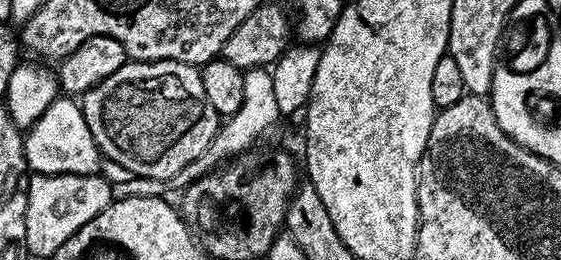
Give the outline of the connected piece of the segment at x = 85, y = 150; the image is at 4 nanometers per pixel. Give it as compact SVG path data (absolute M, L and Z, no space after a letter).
M71 97L55 99L43 116L26 128L23 148L28 168L40 175L93 175L100 170L100 149L89 133L82 106Z

